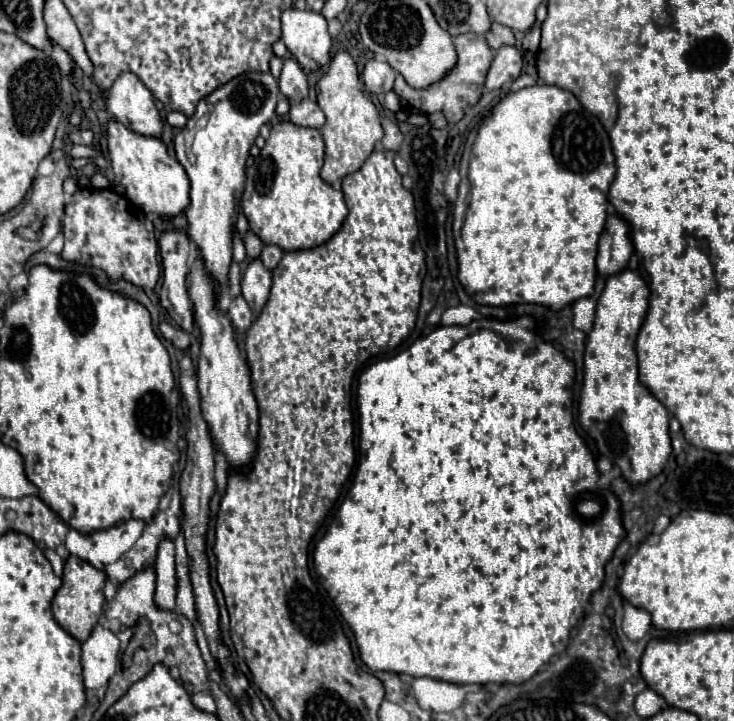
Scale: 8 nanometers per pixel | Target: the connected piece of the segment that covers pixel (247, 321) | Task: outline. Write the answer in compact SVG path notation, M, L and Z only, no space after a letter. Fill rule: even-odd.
M238 296L238 298L234 298L234 300L230 302L228 316L230 316L230 322L232 322L232 326L234 326L236 334L238 334L238 338L246 336L246 330L250 328L254 316L252 316L252 310L248 308L248 304L246 304L246 300L244 300L242 296Z

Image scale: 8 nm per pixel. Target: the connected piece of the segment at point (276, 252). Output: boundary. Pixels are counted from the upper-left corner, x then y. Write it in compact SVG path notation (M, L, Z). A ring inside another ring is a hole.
M264 246L260 260L262 260L262 264L264 264L268 270L274 270L274 268L278 266L282 254L284 254L284 252L282 252L278 246Z

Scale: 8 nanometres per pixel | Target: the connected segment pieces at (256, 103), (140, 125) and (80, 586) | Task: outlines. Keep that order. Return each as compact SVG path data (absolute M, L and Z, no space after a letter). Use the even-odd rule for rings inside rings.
M270 72L242 74L216 88L210 96L202 98L196 106L196 112L174 138L176 158L190 178L186 234L190 236L196 250L202 252L202 260L206 260L206 272L218 280L218 298L222 294L222 286L228 284L228 268L232 264L232 236L246 182L246 158L260 128L274 116L278 94L278 82Z
M132 72L120 74L120 78L108 90L106 108L132 132L162 138L164 122L154 106L154 96Z
M70 556L64 564L64 576L62 576L62 588L56 592L54 600L52 600L52 612L56 622L70 632L76 640L84 642L92 628L98 624L100 614L102 614L102 606L104 606L104 582L106 582L106 572L94 568L92 564L86 564L86 560L78 560L78 556Z

